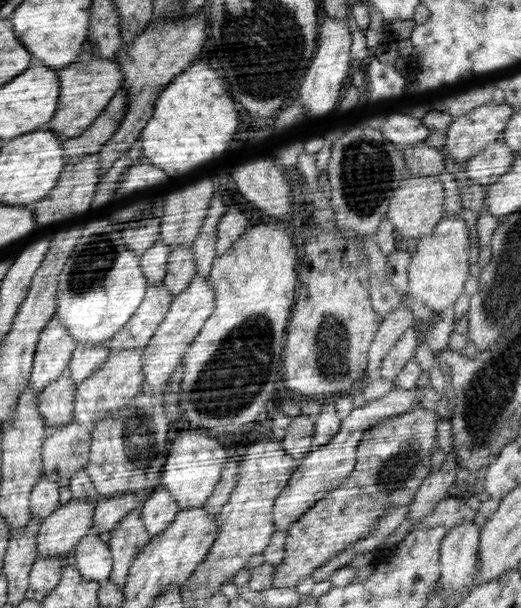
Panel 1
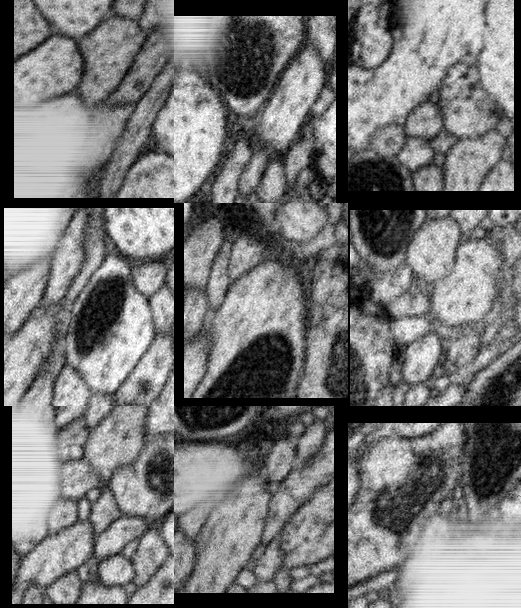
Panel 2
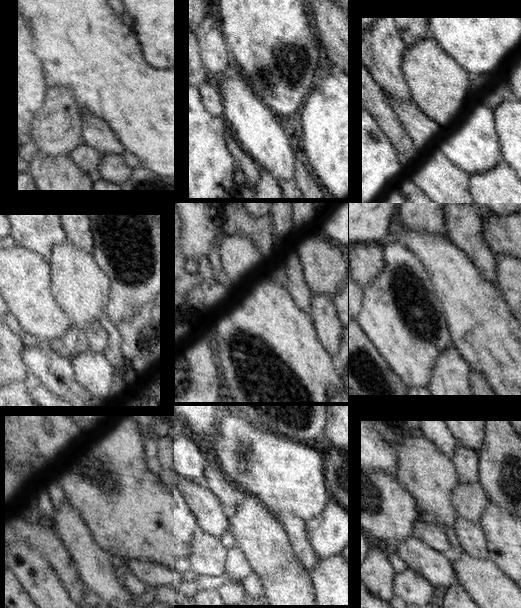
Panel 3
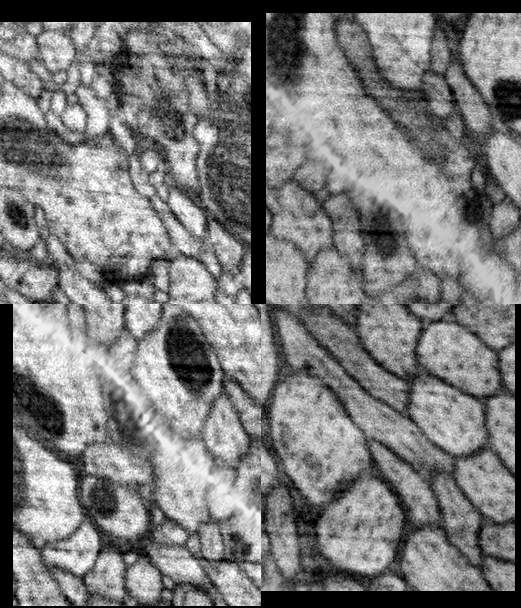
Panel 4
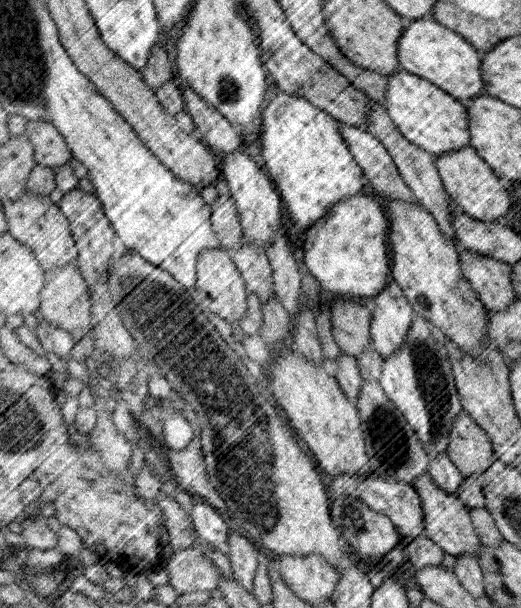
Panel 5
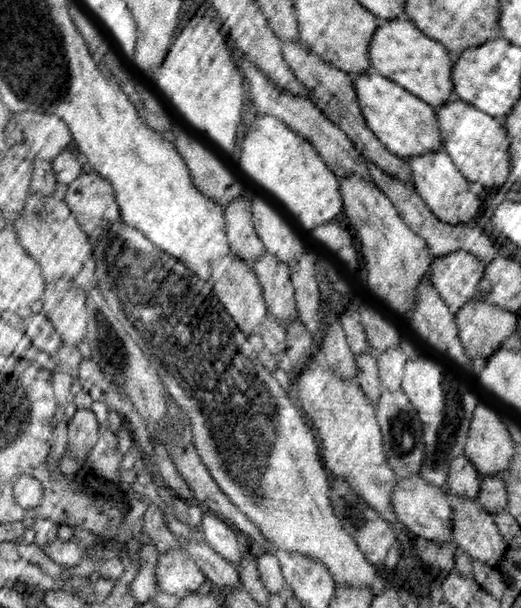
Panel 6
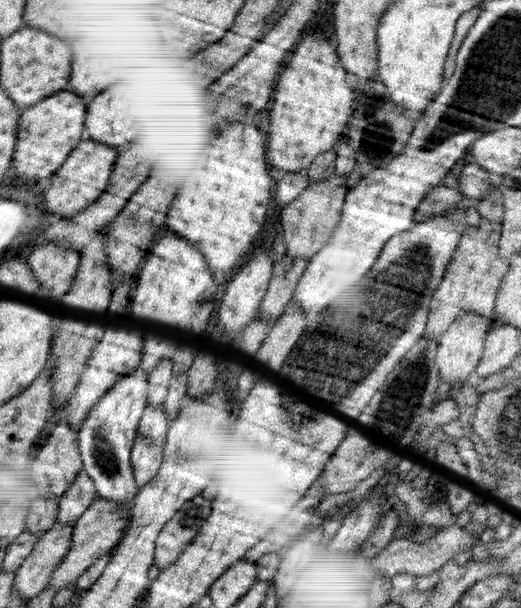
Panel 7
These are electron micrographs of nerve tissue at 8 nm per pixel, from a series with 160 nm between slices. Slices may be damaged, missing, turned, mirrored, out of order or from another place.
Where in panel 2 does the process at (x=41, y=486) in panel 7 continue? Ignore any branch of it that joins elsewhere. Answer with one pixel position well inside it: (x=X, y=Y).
(x=71, y=394)

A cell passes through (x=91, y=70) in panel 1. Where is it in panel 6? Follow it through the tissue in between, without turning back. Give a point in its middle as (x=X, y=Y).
(x=334, y=26)

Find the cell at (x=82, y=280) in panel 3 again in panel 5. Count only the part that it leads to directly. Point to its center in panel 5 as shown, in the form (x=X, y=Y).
(x=64, y=302)

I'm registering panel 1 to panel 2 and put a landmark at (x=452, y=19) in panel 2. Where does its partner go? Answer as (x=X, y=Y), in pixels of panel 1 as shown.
(x=468, y=52)

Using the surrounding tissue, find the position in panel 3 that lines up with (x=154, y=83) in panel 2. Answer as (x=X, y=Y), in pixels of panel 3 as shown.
(x=410, y=123)

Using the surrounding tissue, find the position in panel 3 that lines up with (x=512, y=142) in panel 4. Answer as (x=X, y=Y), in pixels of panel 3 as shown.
(x=266, y=133)

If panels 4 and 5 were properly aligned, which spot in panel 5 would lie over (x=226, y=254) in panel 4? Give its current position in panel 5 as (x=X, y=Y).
(x=243, y=544)

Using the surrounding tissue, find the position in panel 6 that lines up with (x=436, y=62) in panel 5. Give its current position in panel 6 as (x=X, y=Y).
(x=425, y=73)

